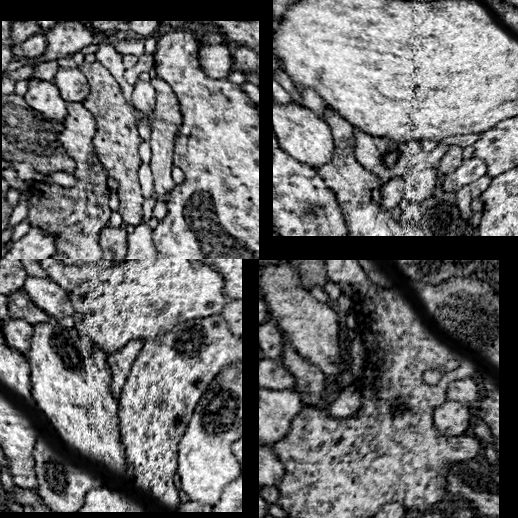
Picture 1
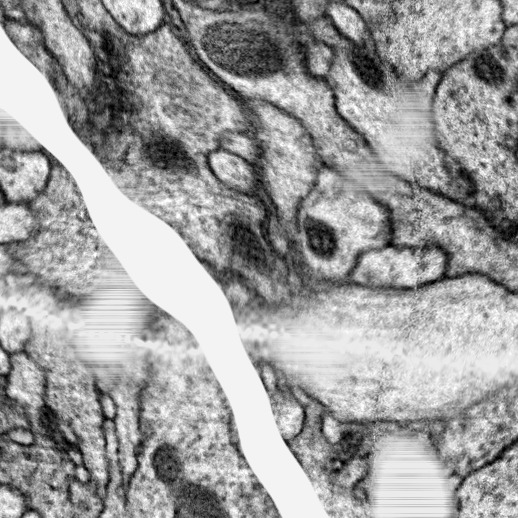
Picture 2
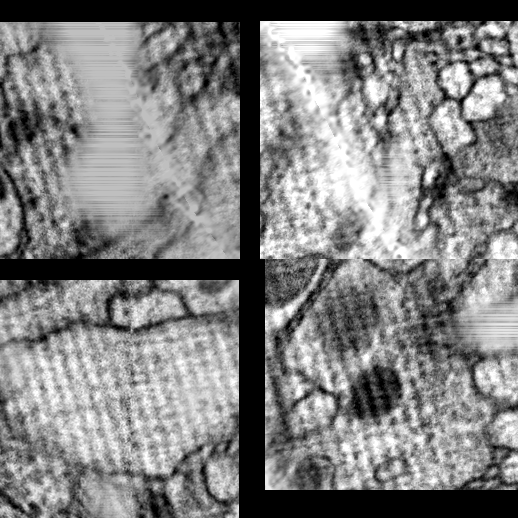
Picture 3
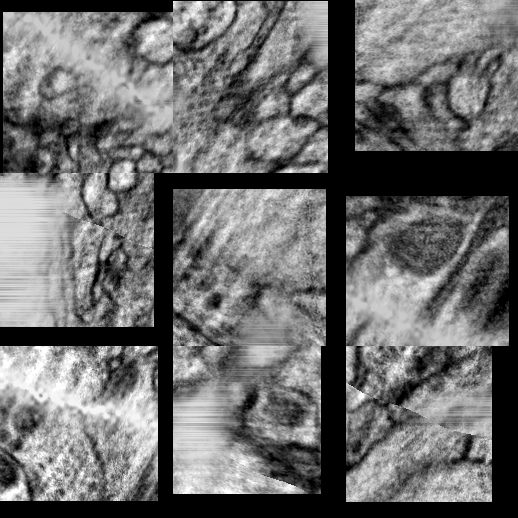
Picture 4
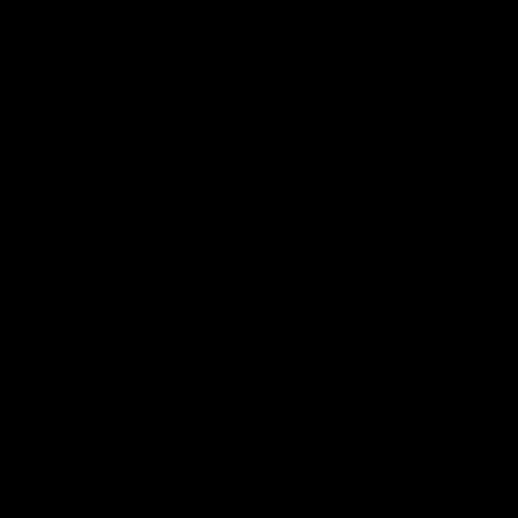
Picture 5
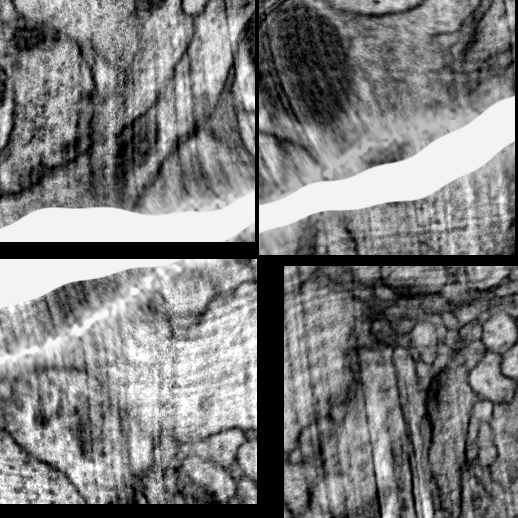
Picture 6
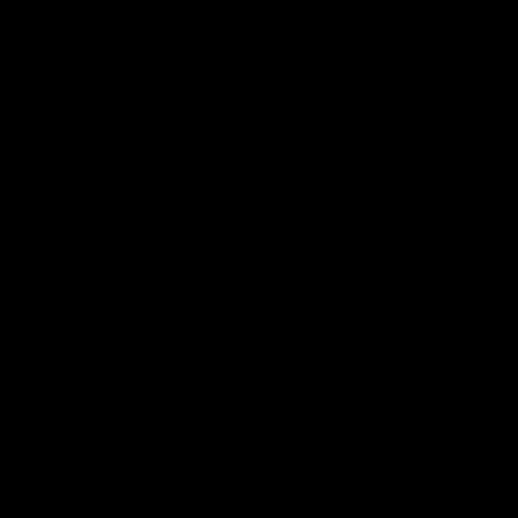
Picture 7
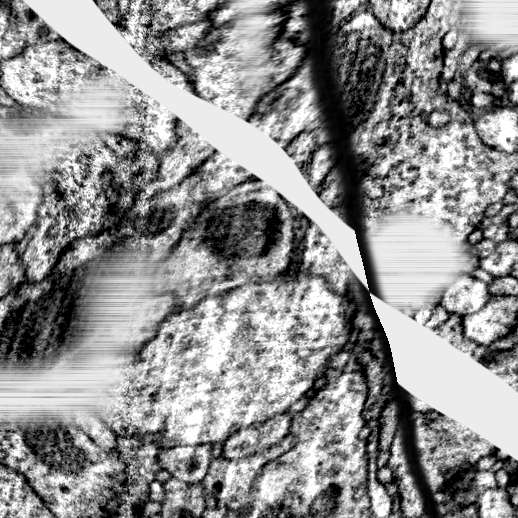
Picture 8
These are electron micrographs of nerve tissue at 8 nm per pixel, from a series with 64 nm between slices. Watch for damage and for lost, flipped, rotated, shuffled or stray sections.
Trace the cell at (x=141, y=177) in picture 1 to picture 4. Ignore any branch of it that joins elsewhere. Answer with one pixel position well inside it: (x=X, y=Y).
(x=68, y=283)

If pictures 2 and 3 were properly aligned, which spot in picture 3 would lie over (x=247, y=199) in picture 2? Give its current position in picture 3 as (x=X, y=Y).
(x=303, y=442)

